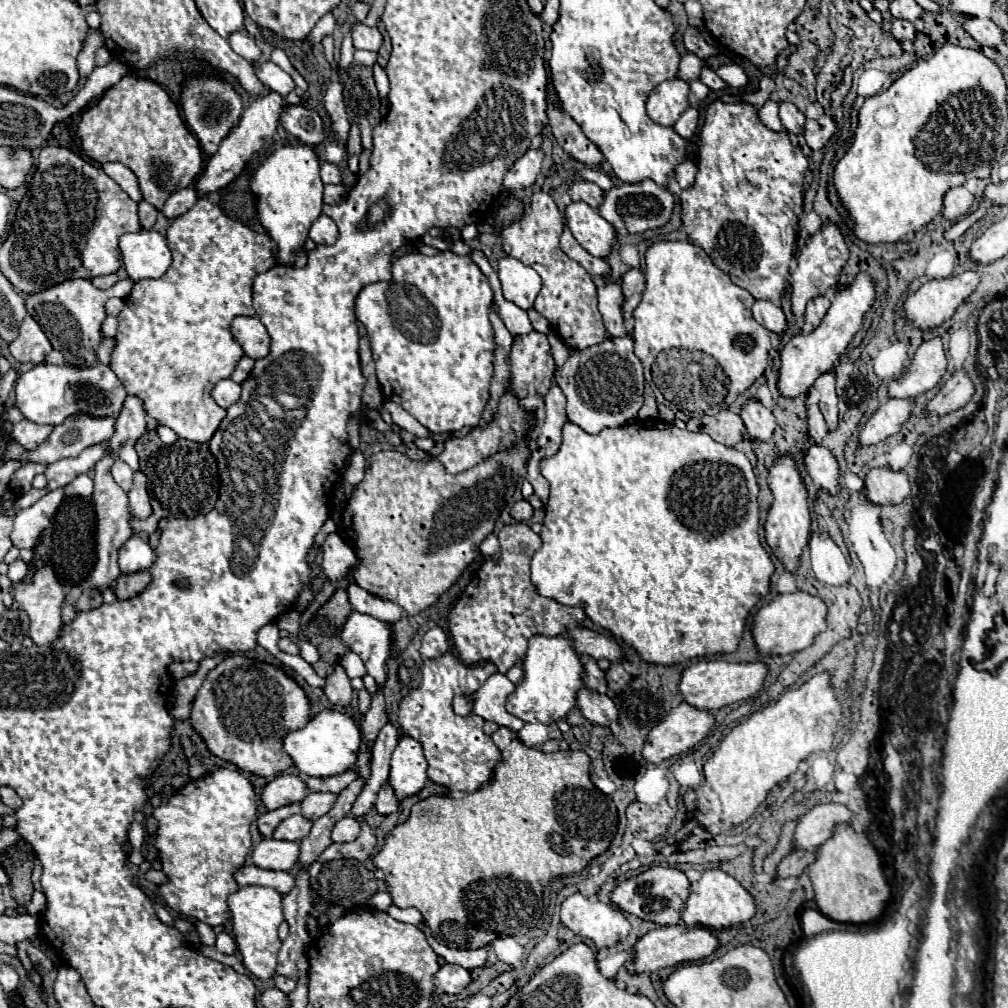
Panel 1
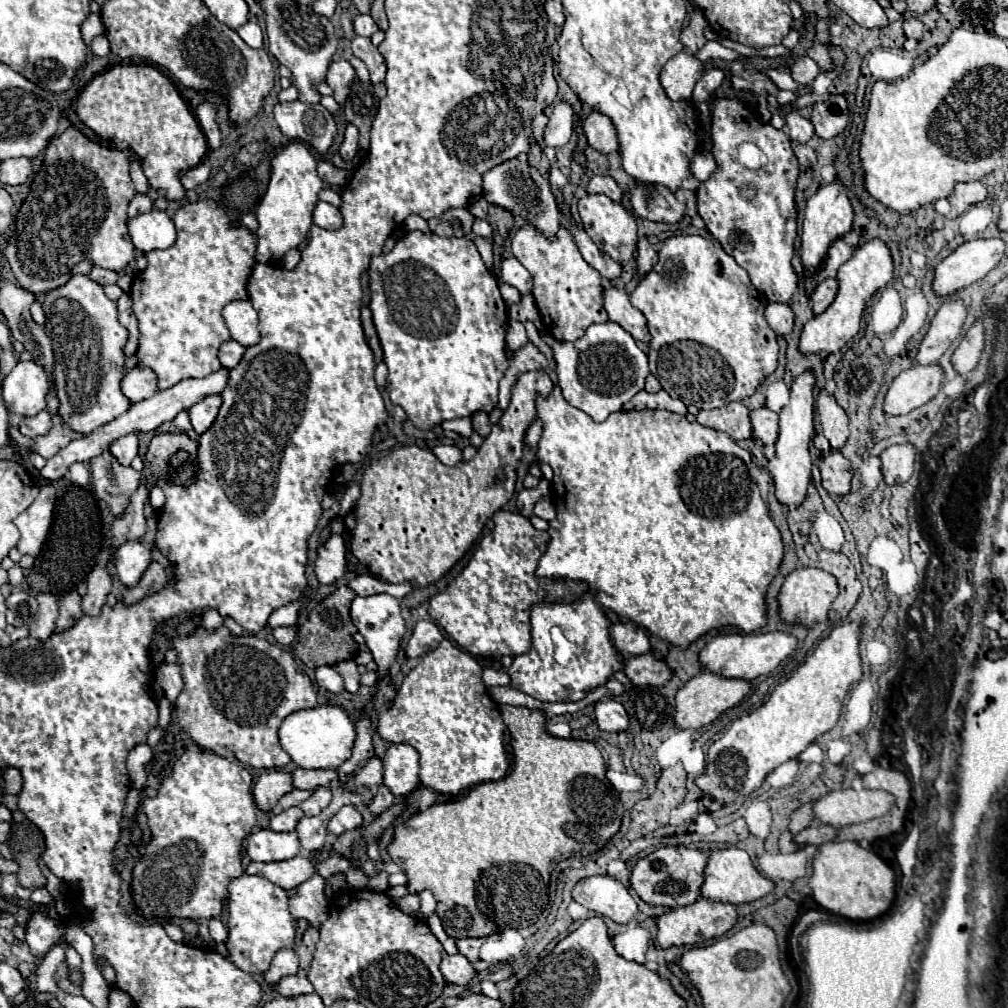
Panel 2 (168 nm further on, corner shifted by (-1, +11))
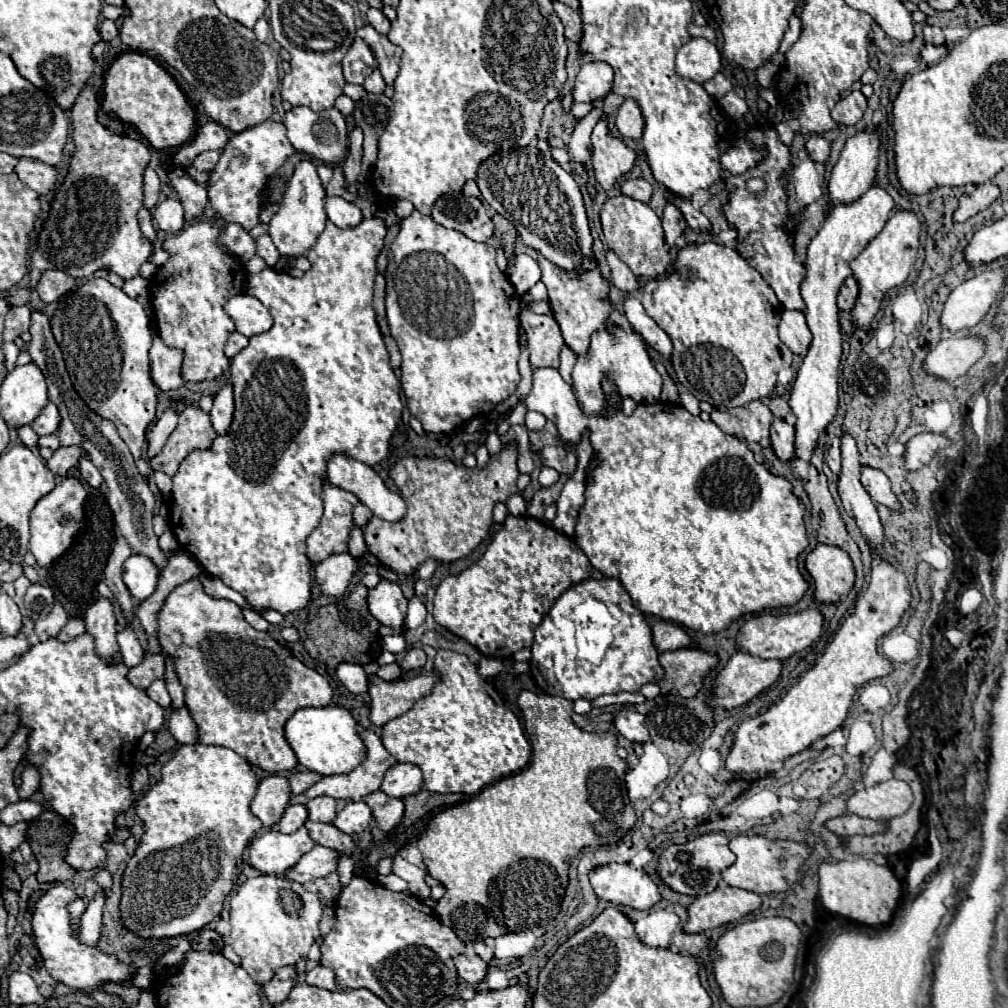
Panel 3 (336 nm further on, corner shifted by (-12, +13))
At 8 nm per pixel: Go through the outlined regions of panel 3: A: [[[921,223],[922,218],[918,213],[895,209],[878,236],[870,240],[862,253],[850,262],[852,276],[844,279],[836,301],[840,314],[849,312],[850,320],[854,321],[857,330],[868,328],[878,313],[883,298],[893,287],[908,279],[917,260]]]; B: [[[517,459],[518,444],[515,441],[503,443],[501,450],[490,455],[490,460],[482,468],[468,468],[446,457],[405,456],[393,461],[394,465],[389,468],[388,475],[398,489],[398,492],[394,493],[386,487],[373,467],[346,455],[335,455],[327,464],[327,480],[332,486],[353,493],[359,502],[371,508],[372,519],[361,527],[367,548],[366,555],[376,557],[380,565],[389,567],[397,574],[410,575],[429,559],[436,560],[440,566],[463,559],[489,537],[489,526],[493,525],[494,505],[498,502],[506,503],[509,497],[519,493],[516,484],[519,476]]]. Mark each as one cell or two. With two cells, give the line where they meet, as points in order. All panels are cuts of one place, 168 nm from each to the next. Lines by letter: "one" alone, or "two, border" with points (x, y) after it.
A: two, border (852, 275), (858, 289), (857, 296), (849, 312)
B: two, border (398, 491), (406, 507), (405, 514), (398, 520), (387, 520), (376, 515), (373, 516)

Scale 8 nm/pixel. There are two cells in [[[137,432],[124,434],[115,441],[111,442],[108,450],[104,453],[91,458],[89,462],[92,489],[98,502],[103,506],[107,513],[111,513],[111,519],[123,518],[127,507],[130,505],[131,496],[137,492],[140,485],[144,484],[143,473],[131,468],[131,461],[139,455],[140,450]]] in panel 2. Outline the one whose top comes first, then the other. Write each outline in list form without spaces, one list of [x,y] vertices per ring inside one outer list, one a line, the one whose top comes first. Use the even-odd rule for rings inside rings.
[[[137,432],[124,434],[111,442],[109,451],[119,460],[121,465],[131,466],[131,461],[139,455],[140,450]]]
[[[109,450],[91,458],[88,465],[96,499],[106,513],[109,509],[111,519],[123,518],[131,496],[144,484],[143,473],[131,466],[121,465]]]

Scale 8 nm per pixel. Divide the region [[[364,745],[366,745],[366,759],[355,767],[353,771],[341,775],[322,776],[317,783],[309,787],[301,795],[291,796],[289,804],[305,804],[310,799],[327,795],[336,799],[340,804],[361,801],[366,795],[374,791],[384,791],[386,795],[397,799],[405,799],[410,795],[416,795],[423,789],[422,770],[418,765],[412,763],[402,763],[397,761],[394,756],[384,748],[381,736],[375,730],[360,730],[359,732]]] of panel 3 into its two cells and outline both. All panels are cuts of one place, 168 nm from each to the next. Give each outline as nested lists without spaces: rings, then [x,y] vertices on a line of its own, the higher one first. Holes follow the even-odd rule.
[[[360,730],[359,735],[362,738],[362,741],[364,741],[364,745],[366,745],[367,750],[366,759],[364,759],[358,767],[355,767],[354,770],[349,771],[349,773],[322,776],[322,779],[319,779],[317,783],[314,783],[312,787],[309,787],[309,789],[304,791],[301,795],[291,796],[289,804],[305,804],[310,801],[310,799],[321,797],[321,795],[332,797],[342,804],[353,801],[361,801],[366,795],[380,790],[384,774],[386,771],[389,771],[390,767],[394,766],[394,763],[397,763],[397,760],[387,751],[386,748],[384,748],[381,736],[377,734],[375,730]]]
[[[397,761],[384,774],[380,790],[397,799],[416,795],[423,789],[422,770],[418,765]]]

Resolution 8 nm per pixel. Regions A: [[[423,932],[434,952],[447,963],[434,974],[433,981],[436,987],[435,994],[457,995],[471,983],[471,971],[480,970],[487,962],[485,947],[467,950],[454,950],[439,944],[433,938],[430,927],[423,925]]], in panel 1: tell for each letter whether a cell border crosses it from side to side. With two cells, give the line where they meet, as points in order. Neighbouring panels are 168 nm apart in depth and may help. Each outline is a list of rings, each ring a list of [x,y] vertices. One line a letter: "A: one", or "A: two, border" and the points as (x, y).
A: two, border (446, 963), (455, 963), (470, 971)

